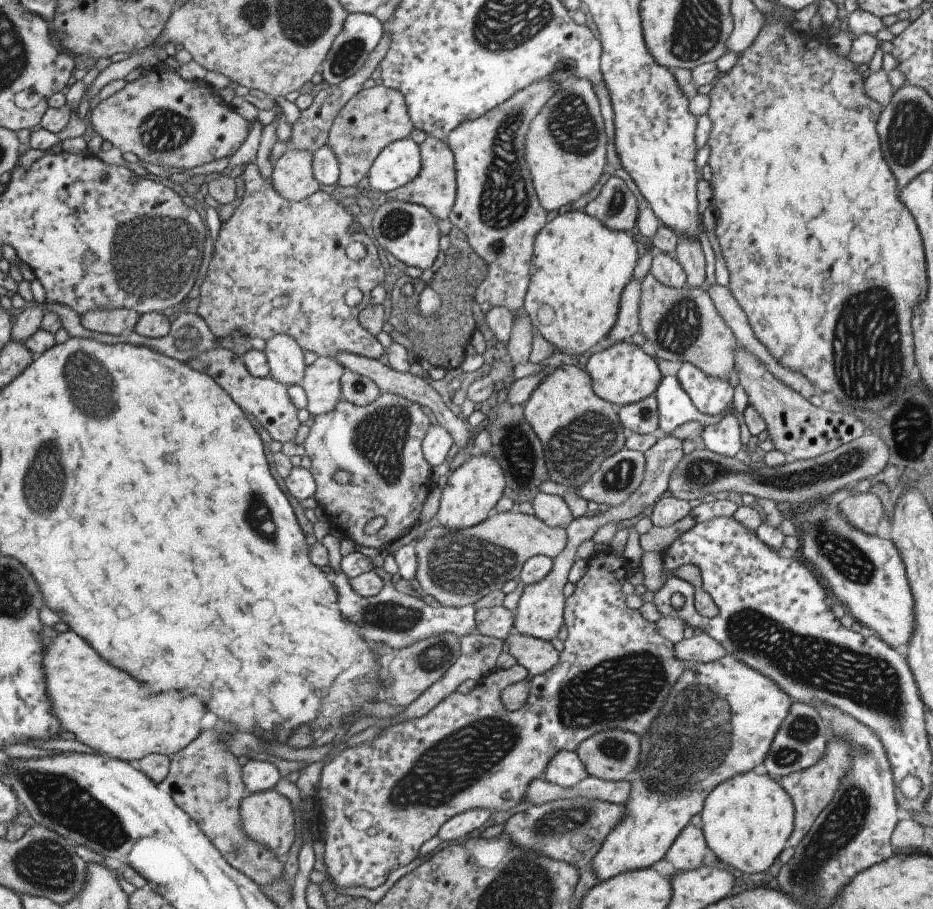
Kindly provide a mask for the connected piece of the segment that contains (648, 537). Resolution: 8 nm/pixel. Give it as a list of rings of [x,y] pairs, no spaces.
[[[689,511],[687,516],[677,520],[671,526],[652,526],[649,532],[639,534],[638,536],[641,549],[645,552],[661,553],[675,538],[679,538],[685,530],[689,530],[694,524],[695,520],[693,520],[691,511]]]

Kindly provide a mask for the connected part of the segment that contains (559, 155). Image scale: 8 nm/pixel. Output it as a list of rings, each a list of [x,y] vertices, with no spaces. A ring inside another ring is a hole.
[[[577,76],[566,78],[557,88],[557,92],[541,108],[541,112],[535,116],[535,120],[531,120],[529,124],[529,132],[525,136],[525,162],[533,178],[539,206],[545,211],[558,210],[579,200],[581,196],[586,196],[605,168],[605,146],[608,138],[597,97],[591,89],[592,85],[588,80]]]

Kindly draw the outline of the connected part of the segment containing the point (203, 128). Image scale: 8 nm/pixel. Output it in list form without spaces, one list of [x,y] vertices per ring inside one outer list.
[[[154,67],[151,75],[126,82],[125,86],[93,106],[91,129],[121,153],[129,152],[141,162],[179,169],[195,168],[228,157],[245,141],[248,124],[224,103],[203,80],[184,80],[175,72]]]

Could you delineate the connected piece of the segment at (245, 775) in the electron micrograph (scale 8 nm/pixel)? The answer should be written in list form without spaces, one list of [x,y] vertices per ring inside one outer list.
[[[246,758],[241,762],[241,765],[241,782],[245,786],[247,795],[267,792],[275,786],[279,773],[273,763]]]

